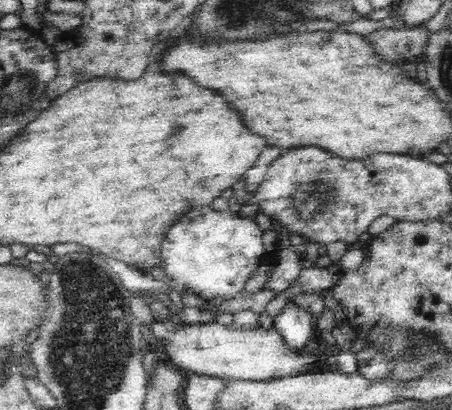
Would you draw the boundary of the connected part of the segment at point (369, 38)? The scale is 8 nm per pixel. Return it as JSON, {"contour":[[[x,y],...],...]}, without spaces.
{"contour":[[[420,26],[411,29],[380,28],[363,36],[372,53],[380,59],[401,68],[406,62],[425,65],[425,52],[432,32]]]}

